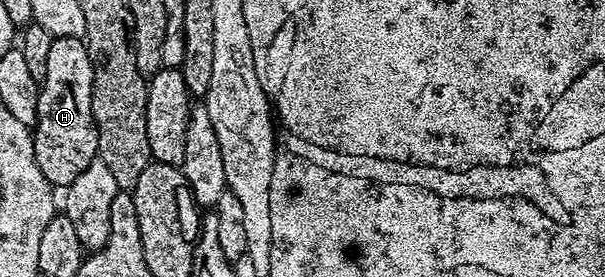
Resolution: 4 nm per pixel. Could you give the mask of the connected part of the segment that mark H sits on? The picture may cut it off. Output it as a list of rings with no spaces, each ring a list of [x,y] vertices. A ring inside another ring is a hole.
[[[54,37],[51,43],[51,52],[47,54],[47,75],[39,83],[39,107],[37,108],[37,124],[32,126],[33,150],[35,151],[35,163],[39,163],[39,171],[49,180],[49,184],[54,187],[67,187],[92,161],[98,160],[97,156],[97,128],[93,122],[93,112],[91,111],[91,91],[93,90],[93,68],[89,52],[84,40],[80,37]]]

